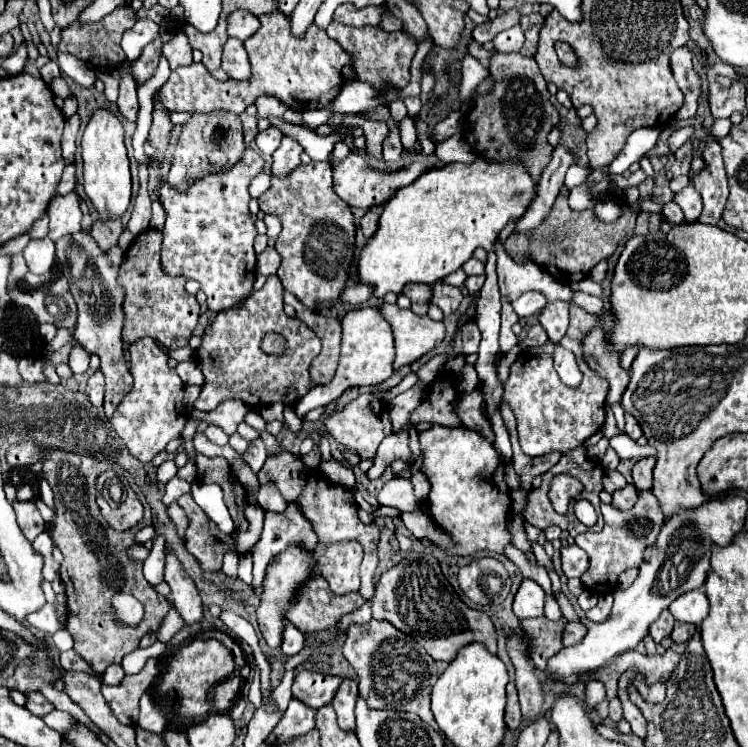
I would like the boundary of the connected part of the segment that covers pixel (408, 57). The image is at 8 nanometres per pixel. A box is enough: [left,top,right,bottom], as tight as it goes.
[326,23,418,93]

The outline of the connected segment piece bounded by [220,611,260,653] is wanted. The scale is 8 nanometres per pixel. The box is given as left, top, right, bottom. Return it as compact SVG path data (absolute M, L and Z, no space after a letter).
M222 611L222 613L220 613L220 621L222 621L238 639L244 639L244 641L254 649L254 653L260 651L260 637L258 637L258 633L254 631L254 627L252 627L244 617L240 617L240 615L236 615L236 613Z

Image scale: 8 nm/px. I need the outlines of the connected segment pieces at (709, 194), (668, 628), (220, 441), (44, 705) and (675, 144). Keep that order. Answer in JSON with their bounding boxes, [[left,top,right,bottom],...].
[[690,139,732,231],[650,609,674,643],[204,425,228,445],[26,693,54,717],[668,126,692,154]]

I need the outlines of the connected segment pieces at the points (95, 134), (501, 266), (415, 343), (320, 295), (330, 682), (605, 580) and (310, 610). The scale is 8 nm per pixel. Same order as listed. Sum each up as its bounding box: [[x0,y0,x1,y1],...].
[[80,109,132,221],[494,239,614,321],[382,305,446,369],[258,161,356,309],[292,671,342,709],[576,489,664,593],[288,577,366,633]]

